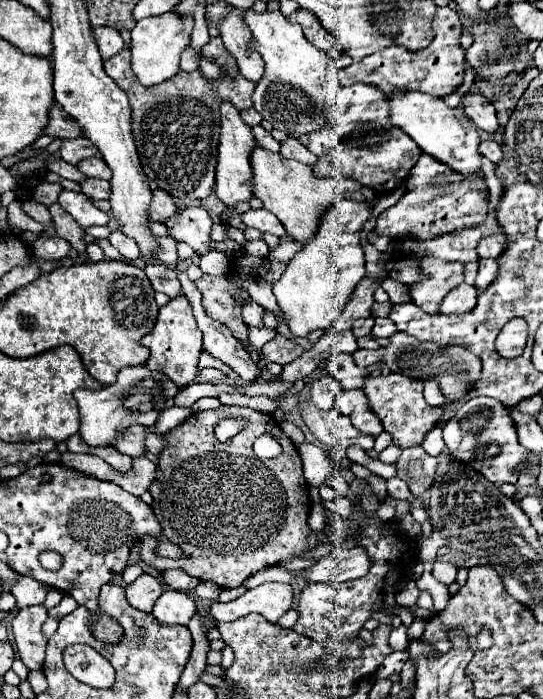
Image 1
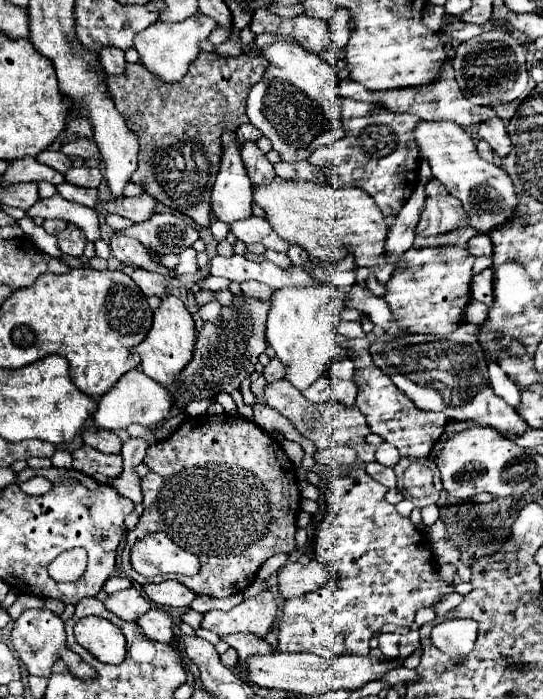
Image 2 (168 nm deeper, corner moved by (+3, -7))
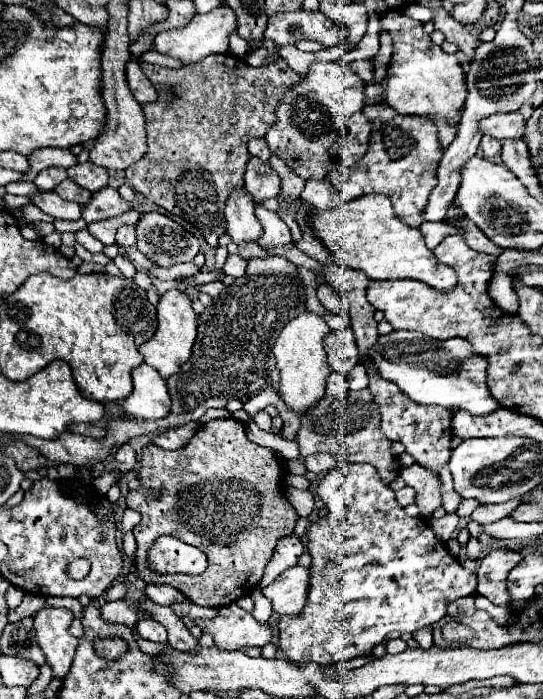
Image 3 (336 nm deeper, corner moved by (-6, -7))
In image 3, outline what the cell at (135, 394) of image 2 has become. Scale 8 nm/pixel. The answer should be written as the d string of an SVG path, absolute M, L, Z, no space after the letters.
M140 364L132 370L134 390L122 402L122 412L126 416L142 420L158 420L170 414L170 394L166 380L148 364Z

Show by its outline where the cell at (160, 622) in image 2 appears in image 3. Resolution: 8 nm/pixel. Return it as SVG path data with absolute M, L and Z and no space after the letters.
M144 618L142 622L138 622L136 628L138 628L138 632L142 634L144 640L152 640L152 642L160 642L160 644L166 642L166 630L164 630L164 626L158 624L158 622L154 622L154 620L150 620L150 618Z

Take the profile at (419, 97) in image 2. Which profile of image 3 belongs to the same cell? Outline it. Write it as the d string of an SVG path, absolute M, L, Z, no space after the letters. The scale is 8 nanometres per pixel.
M520 112L510 114L494 114L490 118L484 118L480 122L482 132L496 138L496 140L512 140L512 138L524 138L526 136L526 120Z

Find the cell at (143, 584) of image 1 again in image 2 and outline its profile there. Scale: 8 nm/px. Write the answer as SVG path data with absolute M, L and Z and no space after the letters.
M127 588L127 590L111 594L105 600L105 606L113 614L117 614L119 618L129 620L129 622L135 622L141 614L145 614L151 608L149 600L137 588Z

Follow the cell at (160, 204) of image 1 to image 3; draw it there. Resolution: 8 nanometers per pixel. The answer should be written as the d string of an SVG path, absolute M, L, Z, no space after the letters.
M102 188L92 194L92 198L82 204L82 218L86 222L98 222L98 220L108 220L114 216L120 216L132 208L130 202L126 202L116 188Z

